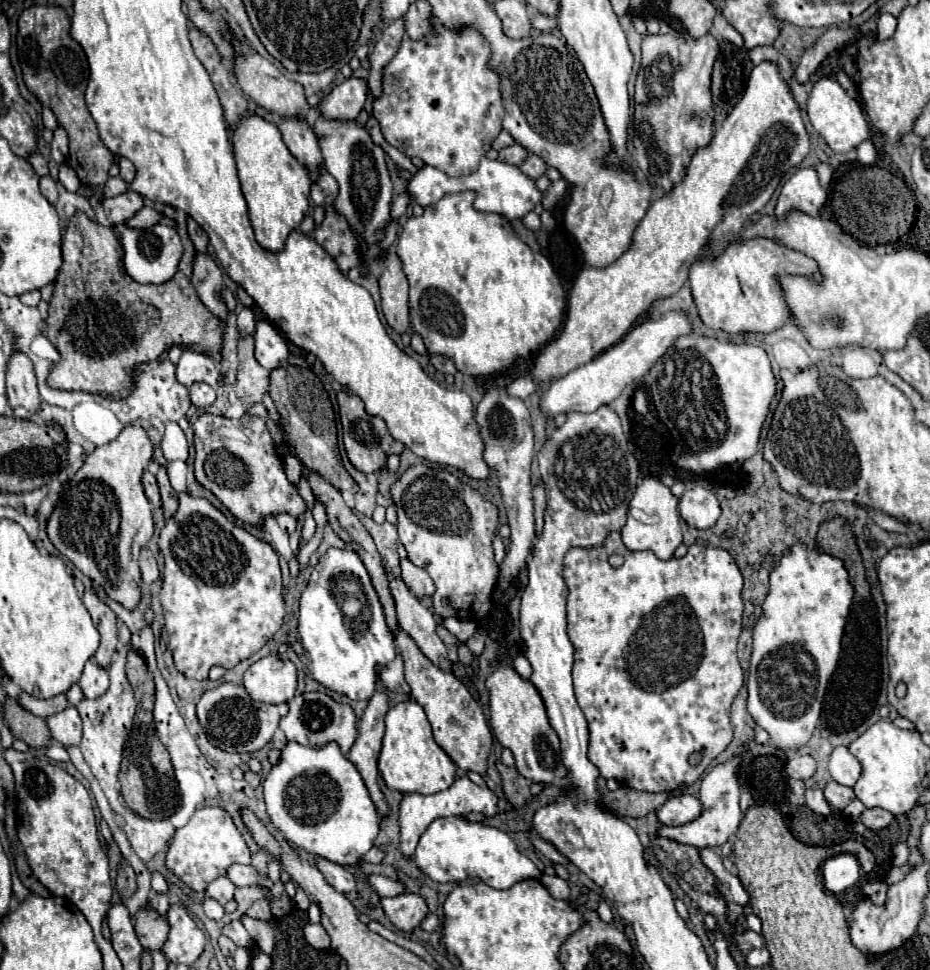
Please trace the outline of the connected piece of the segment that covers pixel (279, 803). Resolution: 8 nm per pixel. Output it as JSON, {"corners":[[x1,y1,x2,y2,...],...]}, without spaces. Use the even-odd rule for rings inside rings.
{"corners":[[289,741,287,747,281,751,281,763,271,769,265,783,265,803,267,813,271,817,271,823,287,835,289,841,293,841,299,849,305,849,311,855,325,857,333,863,342,866,354,867,357,871,357,859,365,855,379,833,379,815,369,799,367,787,357,771,357,767,341,753,341,749,335,743,327,743,325,747,303,747,295,741]]}

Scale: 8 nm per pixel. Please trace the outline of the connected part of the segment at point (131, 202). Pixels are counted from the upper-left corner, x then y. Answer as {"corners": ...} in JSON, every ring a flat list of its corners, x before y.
{"corners":[[125,191,125,193,117,195,117,197,101,201,101,207,103,207,103,211,107,213,107,219,113,225,129,221,143,205,145,205,143,195,139,195,137,191]]}

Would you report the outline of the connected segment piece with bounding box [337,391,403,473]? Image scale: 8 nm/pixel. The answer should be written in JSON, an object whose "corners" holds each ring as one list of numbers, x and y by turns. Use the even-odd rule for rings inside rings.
{"corners":[[341,391,337,395,337,403,339,403,339,417,343,423,343,441,345,441,345,449,349,455,349,461,353,463,355,469,359,469,361,473,375,473,377,469,383,469,387,465,387,457,393,451,395,455,401,455,403,451,403,443,395,441,385,423,379,417,371,417,365,413,363,409,363,401,347,391],[379,455,381,455,381,463,379,463]]}

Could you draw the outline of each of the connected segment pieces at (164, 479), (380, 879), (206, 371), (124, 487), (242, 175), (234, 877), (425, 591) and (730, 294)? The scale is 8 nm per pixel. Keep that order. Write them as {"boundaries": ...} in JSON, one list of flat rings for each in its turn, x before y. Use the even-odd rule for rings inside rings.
{"boundaries":[[[161,465,159,467,159,473,157,473,157,483,159,483,159,489,161,489,161,499,163,499,163,511,165,511,165,517,173,517,173,513,177,511,177,493,173,491,171,483,169,483,169,477,167,477,167,471,165,467]],[[371,875,371,885,373,885,373,889,377,891,377,895,381,895,381,897,395,897,395,895,399,895,399,893,403,893,403,883,399,883,399,881,391,881,391,879,387,879,387,877,383,877,383,875]],[[185,349,177,363,177,379,185,387,191,387,197,381,203,381,203,383,209,383,211,387,215,387,217,379,219,379,219,369,209,355]],[[127,425,117,439,87,455,83,467,63,487,61,499,47,523,47,535,57,551,127,609,139,603,139,551,153,535,153,511,141,483,151,457,153,443,145,429],[109,567,111,581,105,581,103,571,109,571]],[[247,115,235,127,231,127,231,141,241,191,247,201,255,237,261,247,281,251,287,235,299,227,309,209,309,175,289,153,279,127,261,115]],[[229,865,227,873,225,873,237,887,245,887,245,885,263,885,265,889,269,887,269,879,261,879,257,875,257,871,251,865]],[[401,561,401,579,405,581,405,585,409,587,409,591,417,597,417,599,423,599,423,597,431,597,435,593,435,585,431,581,431,577,425,573,425,569,421,567,415,567,411,561]],[[765,237,747,243,735,239,715,261,699,259,689,269,689,285,699,317,707,327,727,333,771,333,791,319,789,307,777,285,777,279,789,273,821,279,817,263,799,251,791,251]]]}

